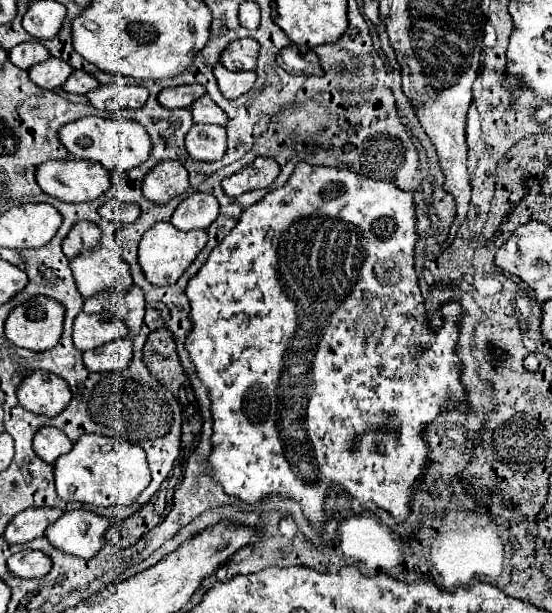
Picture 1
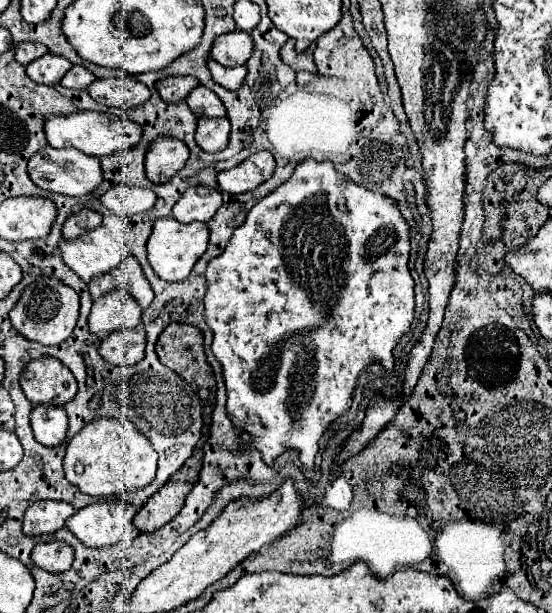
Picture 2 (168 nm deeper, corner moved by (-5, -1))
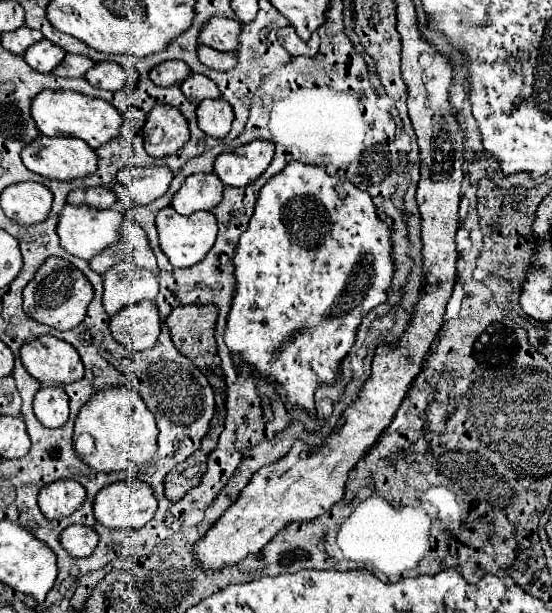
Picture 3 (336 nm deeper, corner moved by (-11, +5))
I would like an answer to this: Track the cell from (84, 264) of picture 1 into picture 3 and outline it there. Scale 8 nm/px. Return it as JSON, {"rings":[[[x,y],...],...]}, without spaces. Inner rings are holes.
{"rings":[[[65,204],[61,216],[59,216],[59,224],[57,224],[57,234],[61,238],[61,246],[69,252],[75,254],[79,258],[93,258],[95,254],[99,254],[99,250],[105,250],[107,246],[111,246],[113,242],[117,242],[119,238],[119,230],[123,224],[123,214],[117,210],[109,210],[109,208],[91,208],[87,204]]]}

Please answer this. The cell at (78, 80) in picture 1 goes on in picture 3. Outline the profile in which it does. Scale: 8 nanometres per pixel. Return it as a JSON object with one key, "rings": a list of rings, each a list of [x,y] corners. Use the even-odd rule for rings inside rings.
{"rings":[[[67,54],[63,58],[63,62],[53,70],[53,74],[63,76],[63,78],[83,78],[91,66],[93,66],[93,62],[87,56]]]}

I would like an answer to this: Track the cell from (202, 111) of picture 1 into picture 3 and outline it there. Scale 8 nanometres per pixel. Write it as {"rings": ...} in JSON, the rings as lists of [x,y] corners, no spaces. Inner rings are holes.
{"rings":[[[191,74],[183,84],[181,84],[181,92],[187,96],[187,100],[191,104],[199,104],[205,98],[221,98],[219,88],[215,86],[215,82],[211,82],[207,76],[203,74]]]}

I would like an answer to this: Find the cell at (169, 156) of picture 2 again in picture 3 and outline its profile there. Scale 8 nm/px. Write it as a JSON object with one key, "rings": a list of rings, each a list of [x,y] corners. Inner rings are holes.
{"rings":[[[157,104],[147,114],[143,136],[147,154],[153,158],[163,158],[183,148],[183,144],[189,140],[187,120],[175,106]]]}

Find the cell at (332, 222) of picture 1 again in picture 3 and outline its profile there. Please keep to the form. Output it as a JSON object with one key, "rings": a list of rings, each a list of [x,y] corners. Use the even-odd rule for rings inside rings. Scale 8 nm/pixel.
{"rings":[[[291,160],[281,172],[277,172],[261,188],[261,194],[259,194],[257,204],[255,204],[255,212],[253,212],[253,216],[249,220],[249,228],[241,234],[237,252],[233,256],[237,290],[235,290],[235,298],[233,298],[233,306],[231,306],[231,312],[229,312],[229,318],[227,318],[227,330],[225,330],[225,342],[227,342],[227,346],[229,346],[231,354],[233,354],[233,362],[237,366],[245,362],[245,364],[257,368],[263,378],[273,380],[277,384],[277,390],[283,396],[283,402],[285,402],[287,408],[303,406],[315,416],[313,394],[315,394],[317,386],[323,384],[323,382],[325,384],[335,384],[337,382],[337,368],[339,368],[341,360],[349,354],[349,350],[355,344],[355,330],[361,324],[361,318],[371,308],[375,308],[377,304],[387,300],[385,290],[391,286],[391,280],[393,280],[393,260],[391,260],[389,234],[391,234],[389,226],[377,218],[377,208],[371,202],[371,196],[367,192],[359,190],[349,180],[329,176],[323,166],[311,166],[311,164],[303,164],[303,162]]]}

